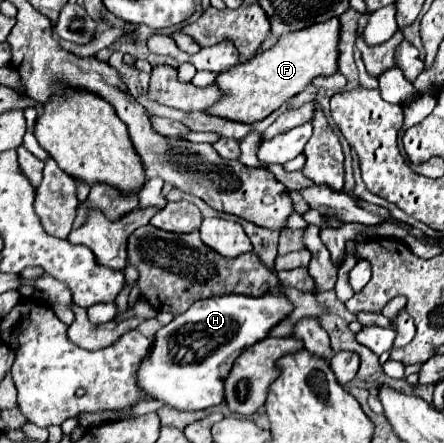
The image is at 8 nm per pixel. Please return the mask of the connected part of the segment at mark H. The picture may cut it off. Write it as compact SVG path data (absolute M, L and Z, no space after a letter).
M273 289L267 295L261 297L245 297L245 295L223 295L223 297L211 297L197 301L191 305L185 313L175 315L175 319L161 327L151 343L151 349L147 357L139 363L137 369L137 385L139 389L155 401L161 401L163 405L169 405L177 411L201 411L213 405L219 405L223 401L223 379L229 373L233 361L249 349L259 339L265 339L269 329L275 327L289 311L291 303L279 295L279 289Z

